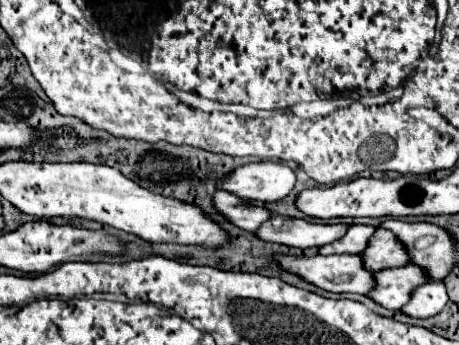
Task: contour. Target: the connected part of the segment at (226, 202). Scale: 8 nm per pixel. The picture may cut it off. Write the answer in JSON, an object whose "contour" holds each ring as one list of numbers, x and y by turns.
{"contour":[[227,191,213,193,213,207,229,223,233,223,235,227,241,227,245,231,255,231,259,227,259,223,263,223,267,217,271,217,271,213,265,207,257,207,253,203,237,199,235,195,229,195]]}

